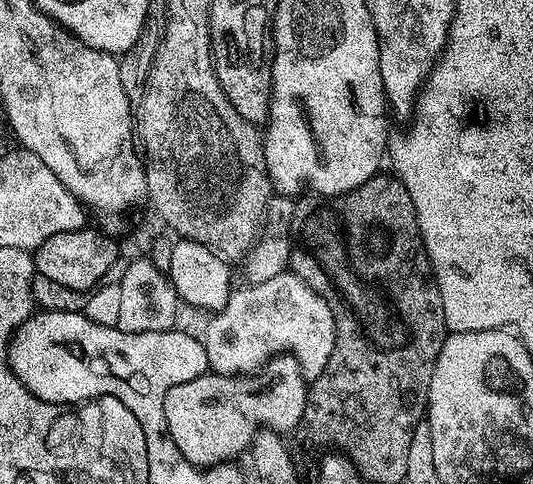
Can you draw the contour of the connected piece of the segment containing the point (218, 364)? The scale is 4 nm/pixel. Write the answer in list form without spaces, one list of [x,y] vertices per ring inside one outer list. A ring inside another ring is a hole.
[[[286,272],[274,276],[272,280],[263,280],[242,285],[242,290],[234,289],[229,295],[227,304],[216,311],[203,333],[205,351],[209,361],[209,370],[214,374],[241,374],[258,369],[262,363],[268,362],[275,354],[290,352],[299,360],[303,376],[307,380],[315,379],[323,368],[327,368],[327,360],[331,360],[331,352],[335,348],[335,320],[331,316],[331,308],[327,308],[327,300],[319,296],[301,279],[298,274]]]

